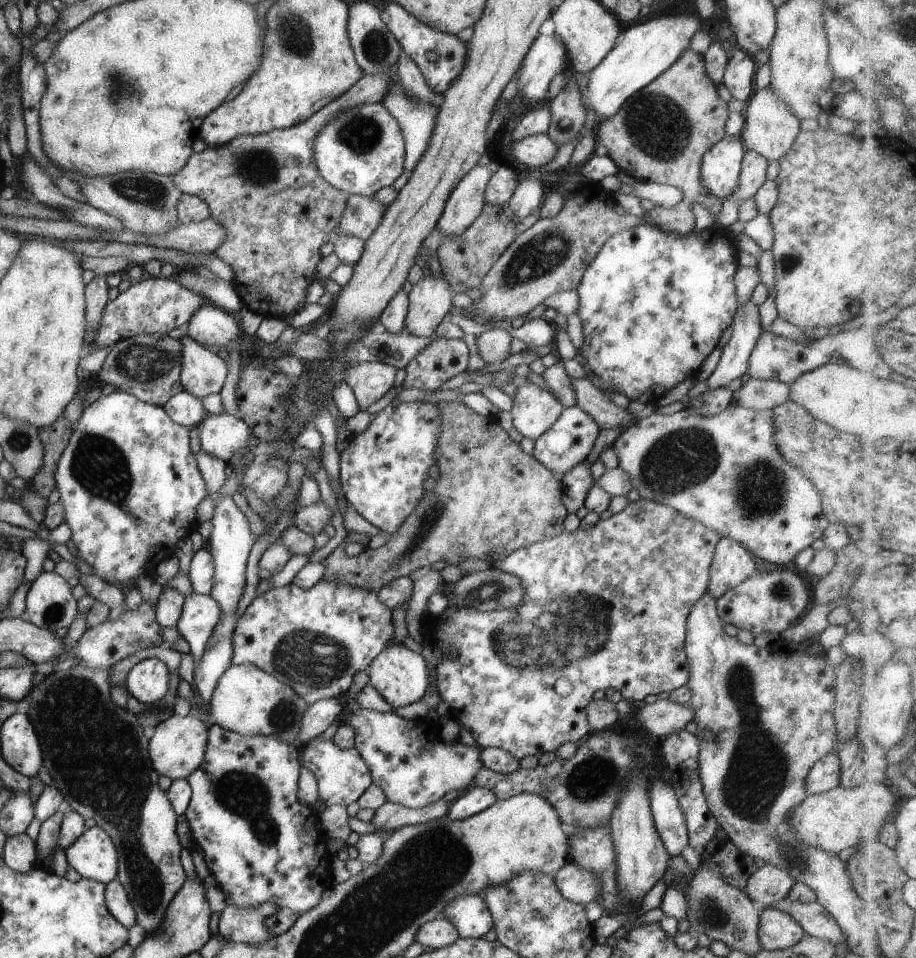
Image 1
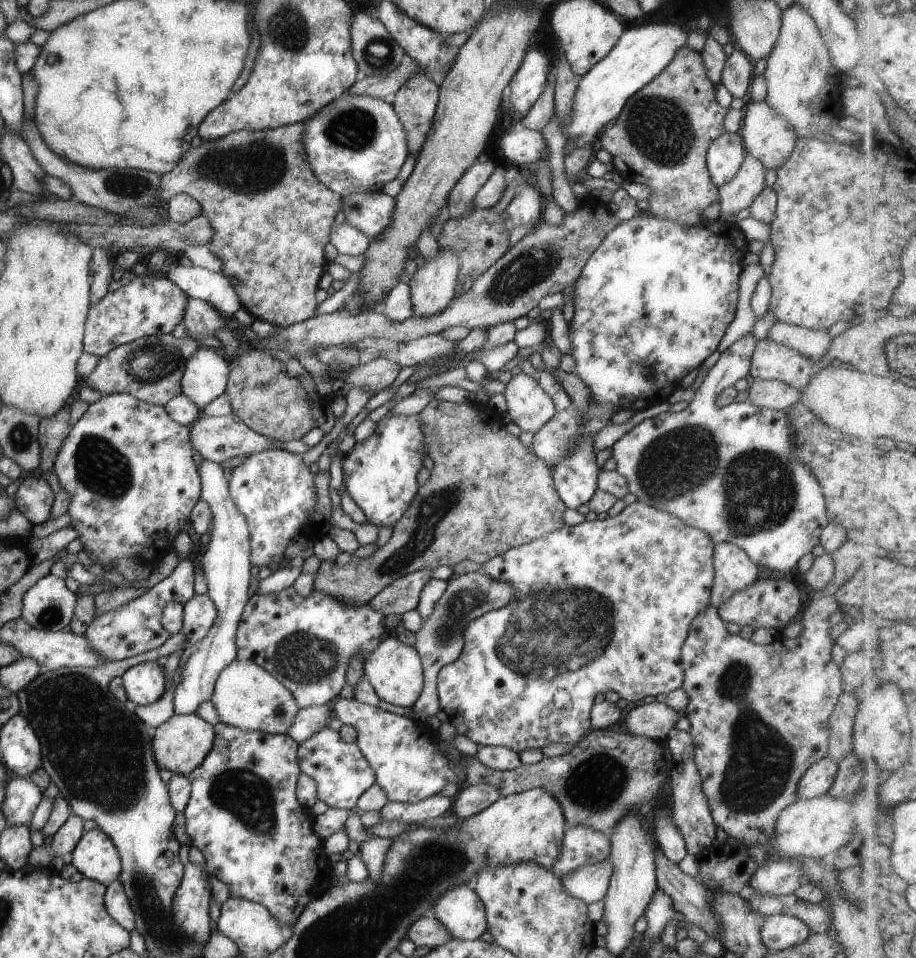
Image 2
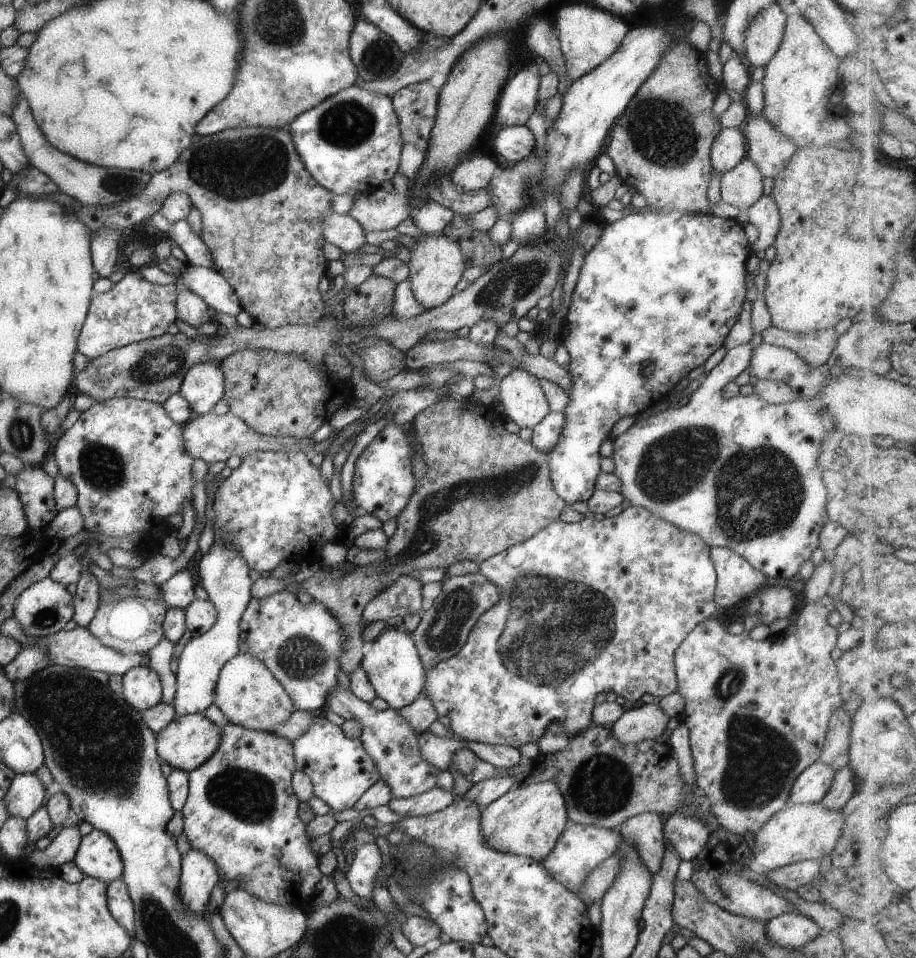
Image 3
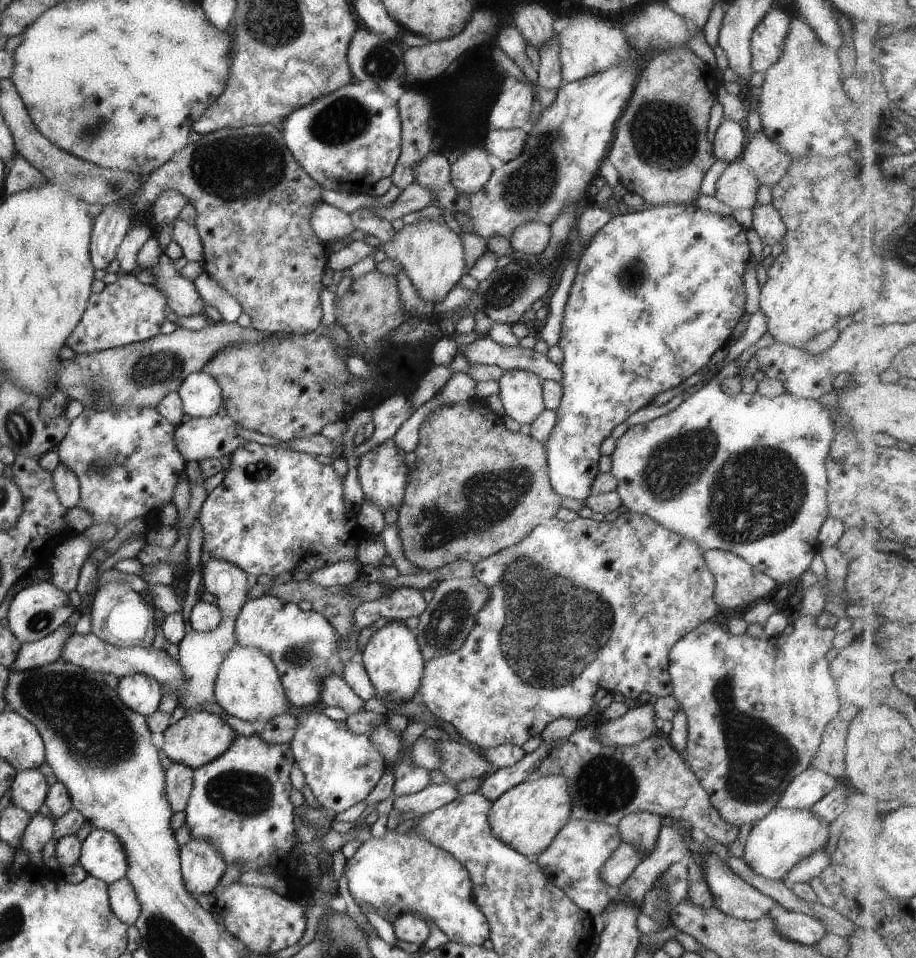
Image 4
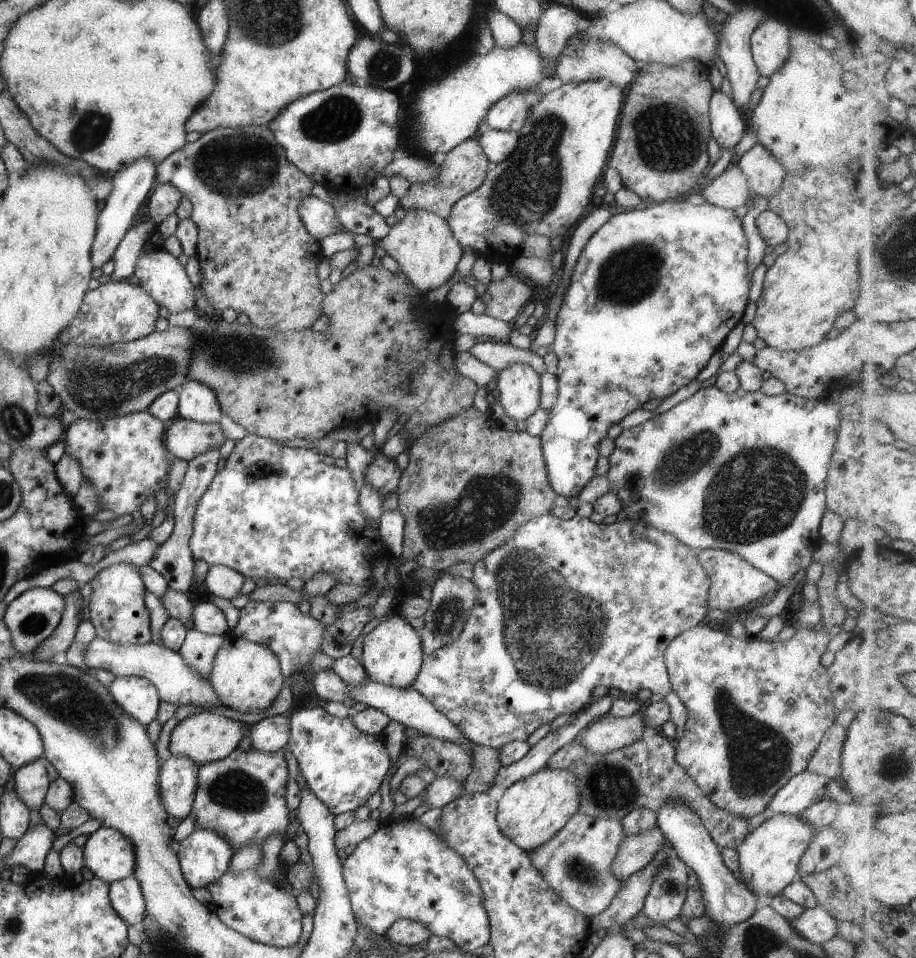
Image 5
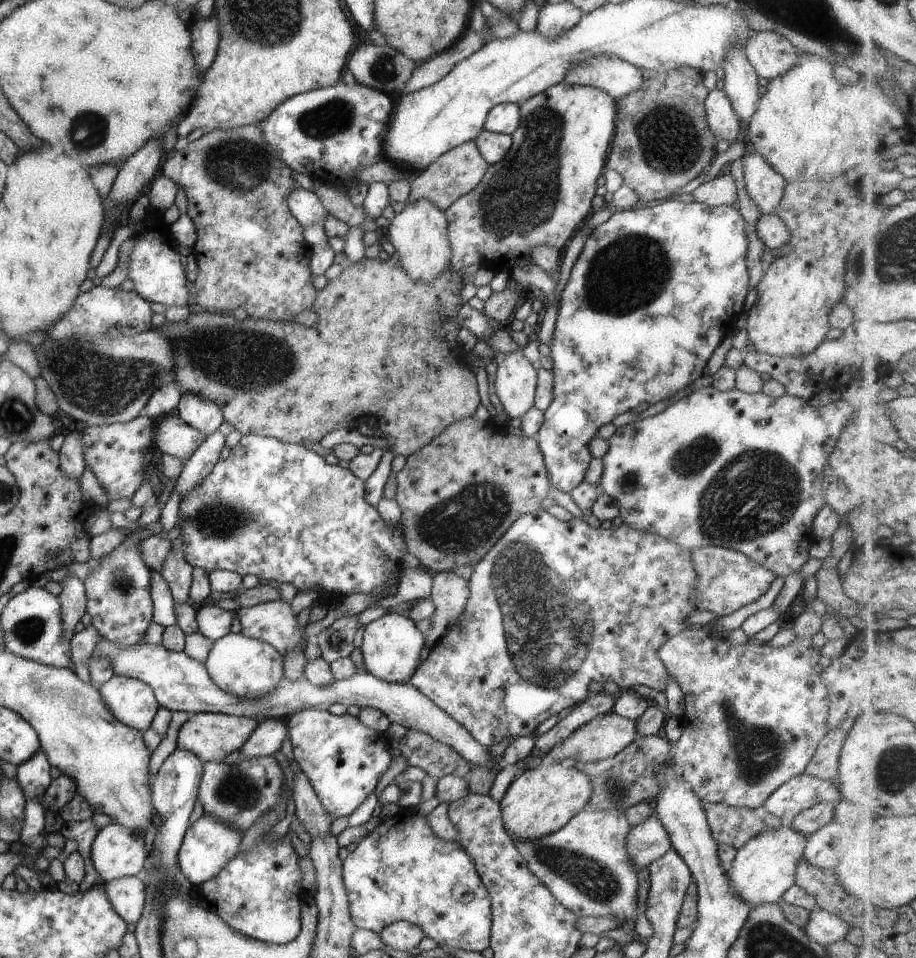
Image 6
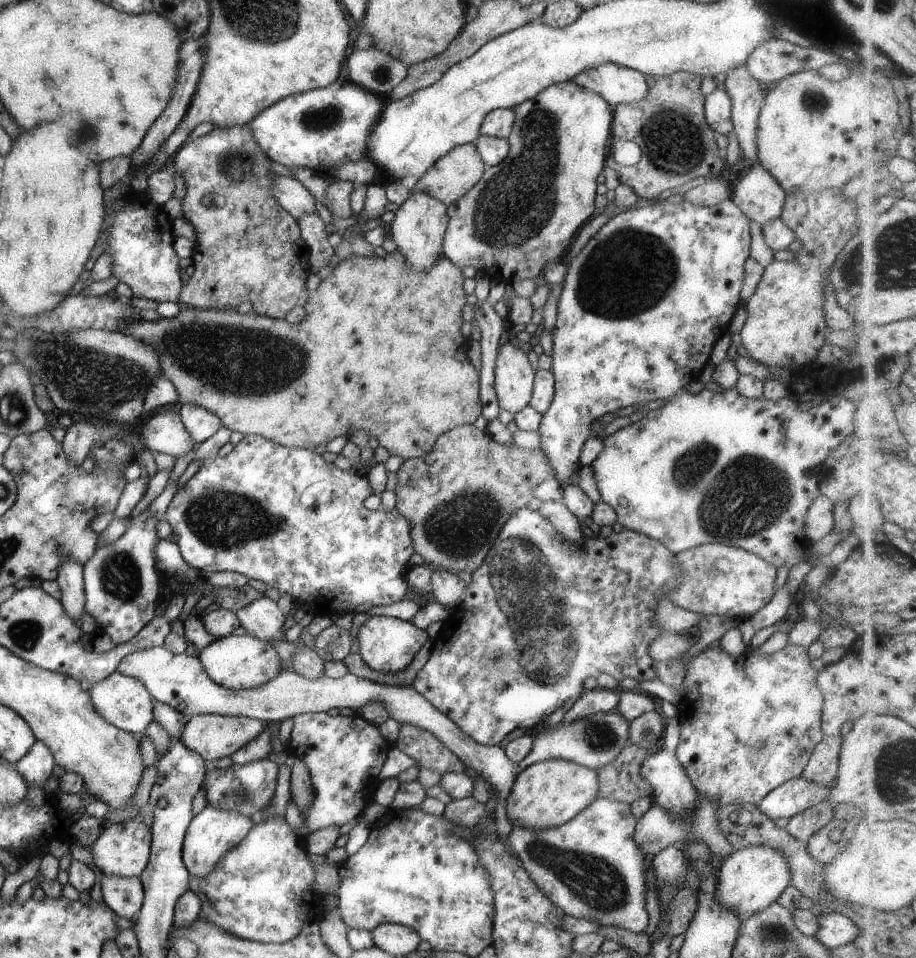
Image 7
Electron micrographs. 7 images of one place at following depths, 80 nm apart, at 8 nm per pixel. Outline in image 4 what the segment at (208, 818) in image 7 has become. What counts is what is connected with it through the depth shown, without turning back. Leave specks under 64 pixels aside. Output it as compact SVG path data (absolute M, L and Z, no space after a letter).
M191 839L180 848L180 871L185 890L195 899L200 894L212 893L225 870L223 857L203 839Z

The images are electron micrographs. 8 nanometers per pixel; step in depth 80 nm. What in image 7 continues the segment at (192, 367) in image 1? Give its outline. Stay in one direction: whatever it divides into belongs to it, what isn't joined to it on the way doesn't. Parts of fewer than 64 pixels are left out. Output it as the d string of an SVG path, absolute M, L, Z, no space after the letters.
M183 404L178 414L193 444L201 444L221 427L219 418L214 412L209 412L197 405Z

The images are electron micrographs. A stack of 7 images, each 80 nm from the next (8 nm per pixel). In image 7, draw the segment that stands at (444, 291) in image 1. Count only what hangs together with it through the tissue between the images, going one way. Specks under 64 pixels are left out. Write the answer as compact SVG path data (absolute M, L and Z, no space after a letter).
M410 192L405 202L397 208L394 218L389 223L391 240L397 250L403 254L403 259L415 272L425 272L434 266L435 260L442 256L441 244L446 230L447 206L425 194L425 192Z

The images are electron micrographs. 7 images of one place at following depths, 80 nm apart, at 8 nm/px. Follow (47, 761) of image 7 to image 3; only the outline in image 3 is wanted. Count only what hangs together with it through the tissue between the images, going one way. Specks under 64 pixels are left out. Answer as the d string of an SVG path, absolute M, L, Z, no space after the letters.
M33 773L16 774L1 800L9 817L27 820L41 806L43 792Z

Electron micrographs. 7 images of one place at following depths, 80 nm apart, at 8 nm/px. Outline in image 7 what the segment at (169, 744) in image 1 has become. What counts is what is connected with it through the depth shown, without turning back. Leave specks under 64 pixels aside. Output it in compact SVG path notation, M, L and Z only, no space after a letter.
M193 715L189 717L187 724L183 726L179 741L185 748L189 748L192 752L199 754L203 761L214 761L227 757L229 754L233 754L235 750L247 744L249 740L255 740L255 736L259 736L259 732L263 732L265 728L268 728L267 722L248 717Z

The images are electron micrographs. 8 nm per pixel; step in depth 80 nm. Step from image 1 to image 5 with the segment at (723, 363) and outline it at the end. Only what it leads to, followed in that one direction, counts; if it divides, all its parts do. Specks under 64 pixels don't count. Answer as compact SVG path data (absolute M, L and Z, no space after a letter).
M710 386L710 387L699 387L699 389L691 394L688 398L680 401L675 406L669 408L667 411L656 414L652 418L649 418L646 422L638 424L634 427L629 429L622 429L621 433L613 439L614 447L612 452L608 456L608 471L606 472L605 476L610 484L611 492L615 493L615 496L620 500L621 508L625 512L626 516L632 518L633 520L640 520L643 524L646 524L650 527L658 528L663 532L668 532L675 536L677 540L680 540L683 544L686 544L689 548L692 549L723 549L724 551L729 551L739 555L745 562L748 562L751 566L754 566L756 569L759 569L761 572L770 576L775 582L778 582L779 586L786 585L793 575L796 572L799 572L801 568L806 568L809 563L812 561L812 551L815 550L821 543L819 538L818 528L820 525L821 517L823 513L826 511L826 500L824 492L824 480L826 479L827 474L827 463L829 462L829 457L831 456L831 451L833 448L833 443L836 439L837 432L847 424L849 421L849 413L850 409L846 406L844 409L839 407L837 404L833 403L824 403L823 401L818 401L817 399L804 399L798 397L795 394L789 393L781 393L778 395L764 395L761 391L753 391L752 393L743 392L740 388L737 389L735 392L732 393L724 393L721 392L717 387Z

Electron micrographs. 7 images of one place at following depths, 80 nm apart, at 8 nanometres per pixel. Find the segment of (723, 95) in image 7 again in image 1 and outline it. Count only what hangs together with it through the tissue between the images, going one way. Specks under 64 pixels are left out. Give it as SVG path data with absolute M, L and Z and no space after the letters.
M724 135L703 153L699 178L707 193L723 201L736 189L744 151L740 138Z

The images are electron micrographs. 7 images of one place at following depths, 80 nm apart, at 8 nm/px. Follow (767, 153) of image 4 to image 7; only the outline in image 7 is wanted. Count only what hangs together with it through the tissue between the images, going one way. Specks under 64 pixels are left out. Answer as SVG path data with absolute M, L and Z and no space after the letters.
M759 164L743 173L734 182L731 192L733 204L747 220L753 220L759 226L781 214L785 194Z

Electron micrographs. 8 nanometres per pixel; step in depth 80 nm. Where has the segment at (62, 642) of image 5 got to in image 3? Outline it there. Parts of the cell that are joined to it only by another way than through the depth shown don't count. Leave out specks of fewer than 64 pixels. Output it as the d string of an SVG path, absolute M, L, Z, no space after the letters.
M22 647L19 654L8 662L2 671L8 680L13 684L34 675L48 665L46 655L37 647Z

